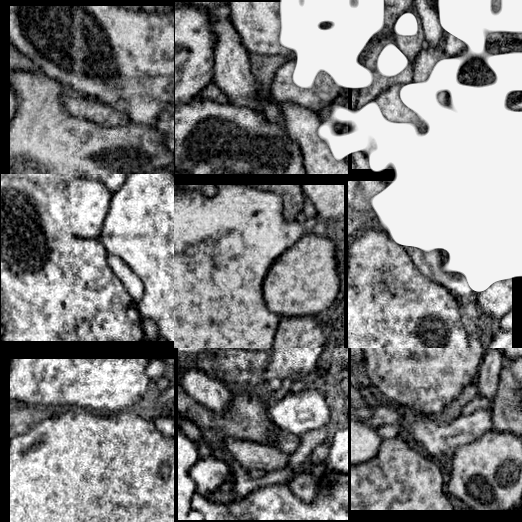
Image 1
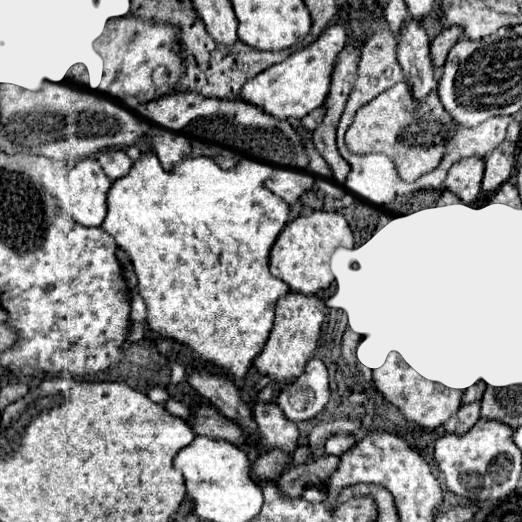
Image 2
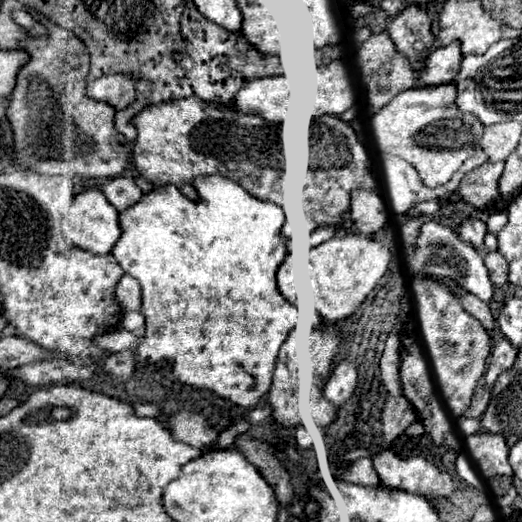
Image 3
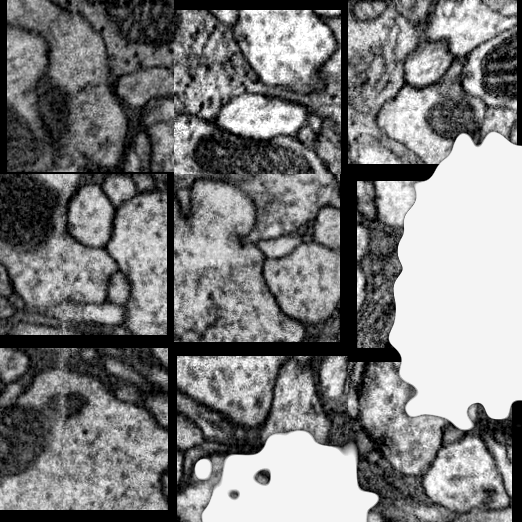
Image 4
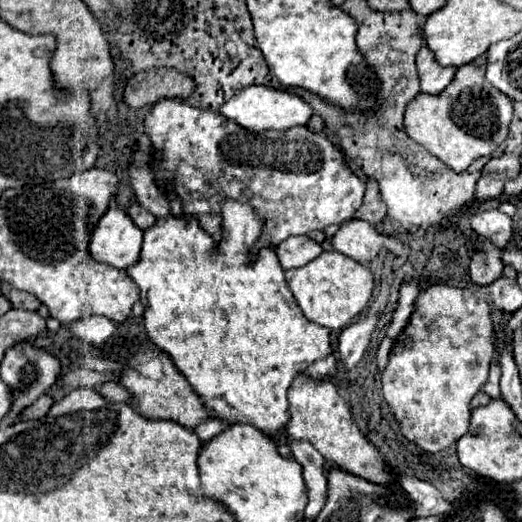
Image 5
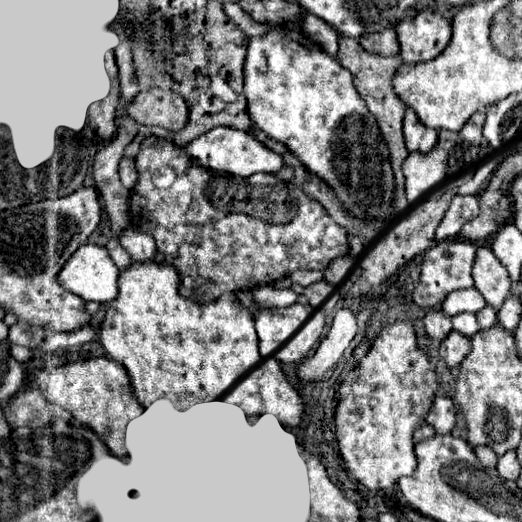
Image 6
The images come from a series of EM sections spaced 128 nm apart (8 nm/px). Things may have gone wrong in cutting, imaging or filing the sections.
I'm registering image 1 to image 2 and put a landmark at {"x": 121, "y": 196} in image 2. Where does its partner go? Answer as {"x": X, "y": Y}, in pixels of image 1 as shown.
{"x": 122, "y": 212}

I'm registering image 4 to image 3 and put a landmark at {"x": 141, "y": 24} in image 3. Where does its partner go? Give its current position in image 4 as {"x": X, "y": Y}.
{"x": 158, "y": 21}

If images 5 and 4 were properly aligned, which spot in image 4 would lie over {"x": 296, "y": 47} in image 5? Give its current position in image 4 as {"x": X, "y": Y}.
{"x": 283, "y": 60}

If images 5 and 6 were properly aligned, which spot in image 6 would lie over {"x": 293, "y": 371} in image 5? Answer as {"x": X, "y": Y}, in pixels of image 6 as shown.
{"x": 240, "y": 396}

